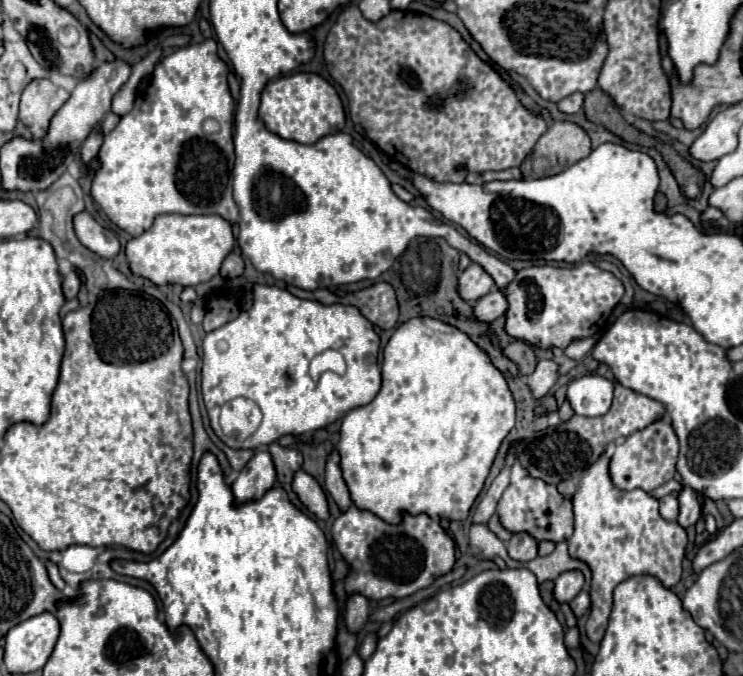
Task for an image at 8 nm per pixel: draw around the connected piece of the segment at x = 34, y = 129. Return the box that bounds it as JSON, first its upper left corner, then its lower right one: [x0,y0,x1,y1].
[20,78,68,138]

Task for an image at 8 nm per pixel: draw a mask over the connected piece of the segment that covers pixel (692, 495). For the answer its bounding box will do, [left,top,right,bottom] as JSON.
[678,484,702,528]

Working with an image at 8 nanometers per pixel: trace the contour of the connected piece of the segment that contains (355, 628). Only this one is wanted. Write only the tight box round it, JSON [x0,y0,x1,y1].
[346,594,368,632]

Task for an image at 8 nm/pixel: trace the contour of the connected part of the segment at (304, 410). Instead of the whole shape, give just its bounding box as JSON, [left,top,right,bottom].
[202,284,382,450]

